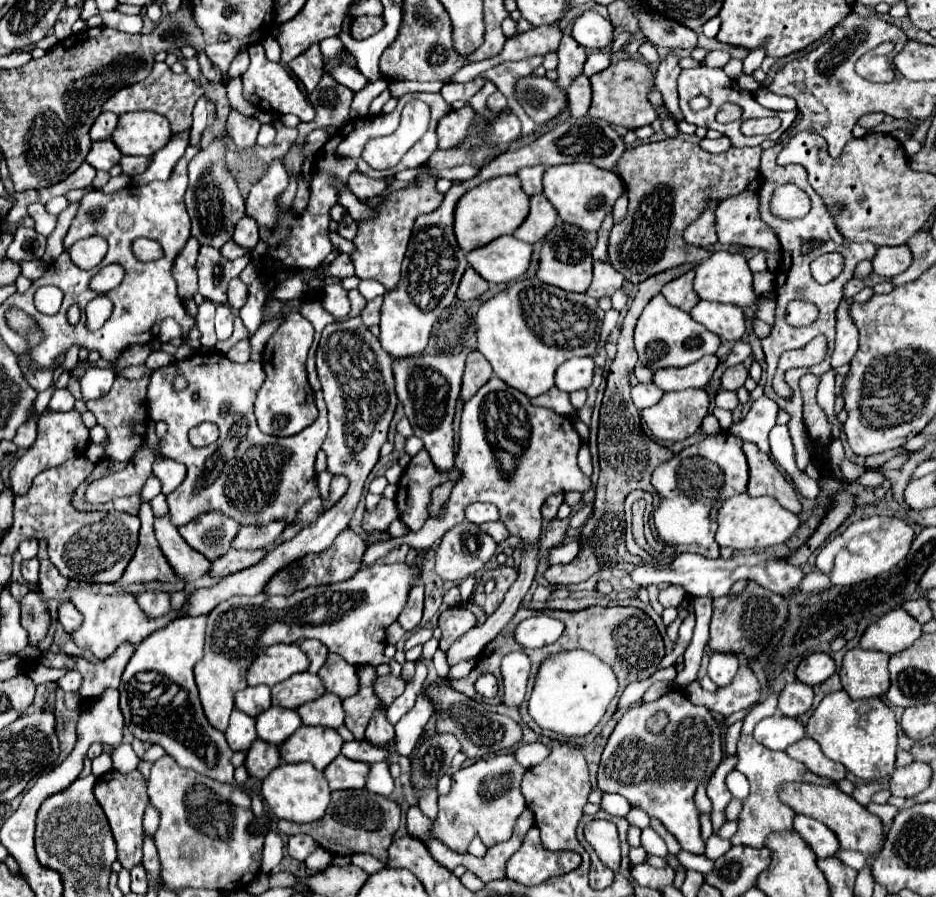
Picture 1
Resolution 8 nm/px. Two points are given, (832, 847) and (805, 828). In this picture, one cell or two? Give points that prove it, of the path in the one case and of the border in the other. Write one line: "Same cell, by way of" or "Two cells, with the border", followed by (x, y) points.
Same cell, by way of (822, 835), (807, 832)

